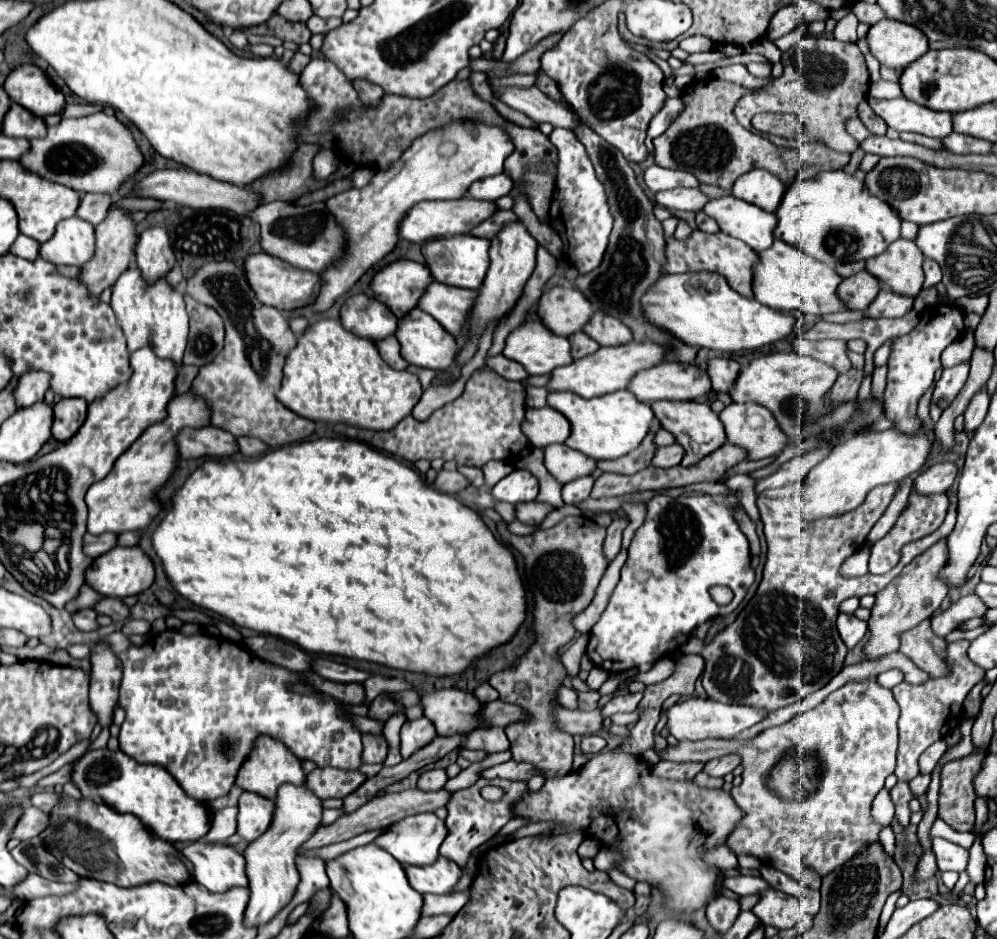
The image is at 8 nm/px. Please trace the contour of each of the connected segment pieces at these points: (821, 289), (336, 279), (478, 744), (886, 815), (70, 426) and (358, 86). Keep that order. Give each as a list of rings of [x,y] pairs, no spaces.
[[[776,240],[766,252],[758,252],[758,264],[754,264],[754,298],[774,310],[800,310],[804,314],[820,316],[844,310],[844,304],[836,296],[836,288],[842,282],[832,268],[798,252],[792,244]]]
[[[458,120],[458,124],[446,124],[446,128],[438,128],[438,132],[418,136],[418,140],[414,140],[414,144],[410,144],[410,148],[406,148],[390,168],[374,172],[370,184],[364,188],[352,188],[328,198],[326,206],[334,216],[338,216],[338,222],[346,228],[346,236],[350,236],[350,256],[338,260],[334,268],[320,272],[326,280],[326,288],[322,288],[318,304],[310,304],[310,308],[302,308],[302,312],[290,312],[290,318],[304,316],[308,310],[328,310],[370,266],[392,252],[398,244],[398,220],[402,220],[414,204],[422,200],[454,200],[466,196],[472,182],[500,174],[504,170],[504,160],[512,152],[514,142],[502,126],[484,124],[480,120]]]
[[[488,728],[488,730],[474,730],[466,736],[464,746],[468,750],[484,750],[484,752],[504,752],[508,750],[510,742],[504,734],[504,728]]]
[[[883,788],[875,797],[871,814],[876,823],[883,826],[891,824],[894,818],[895,807],[890,798],[889,791]]]
[[[64,398],[54,404],[52,434],[56,440],[70,440],[84,424],[88,414],[88,402],[82,398]]]
[[[356,80],[352,86],[358,92],[358,98],[364,104],[364,108],[378,106],[380,100],[382,100],[382,96],[384,96],[384,90],[380,86],[376,86],[372,82],[366,82],[366,80]]]

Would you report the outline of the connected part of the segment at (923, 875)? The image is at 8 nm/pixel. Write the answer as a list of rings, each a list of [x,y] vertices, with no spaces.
[[[926,850],[924,856],[922,856],[922,860],[920,860],[920,864],[918,864],[918,880],[928,880],[936,872],[938,872],[938,866],[936,866],[934,852]]]

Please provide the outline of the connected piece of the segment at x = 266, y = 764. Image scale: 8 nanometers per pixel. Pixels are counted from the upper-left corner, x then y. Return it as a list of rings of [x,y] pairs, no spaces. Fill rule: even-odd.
[[[258,736],[258,740],[254,740],[254,748],[250,750],[250,756],[244,760],[236,776],[236,784],[242,790],[256,792],[264,798],[274,798],[278,786],[284,782],[290,782],[296,786],[302,786],[306,782],[306,774],[300,766],[300,760],[280,740],[274,740],[272,736]]]

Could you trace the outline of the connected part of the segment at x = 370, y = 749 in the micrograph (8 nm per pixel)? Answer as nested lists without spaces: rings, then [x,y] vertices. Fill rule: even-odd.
[[[362,734],[364,750],[362,762],[364,764],[382,764],[388,756],[388,742],[382,734]]]

